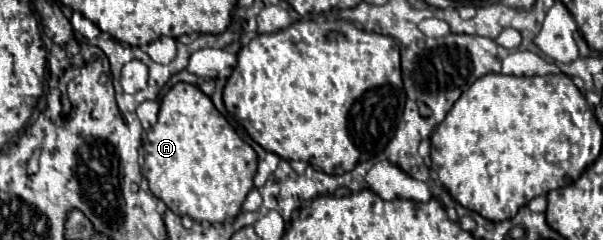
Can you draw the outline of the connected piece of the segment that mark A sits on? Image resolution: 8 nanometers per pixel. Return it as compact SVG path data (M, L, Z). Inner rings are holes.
M178 82L168 90L168 94L160 102L156 124L146 130L142 148L144 148L142 174L148 180L150 192L178 216L190 216L196 222L210 222L210 224L224 222L226 218L234 218L240 214L246 194L254 188L254 174L258 164L254 148L234 132L228 120L216 110L212 100L192 84Z

